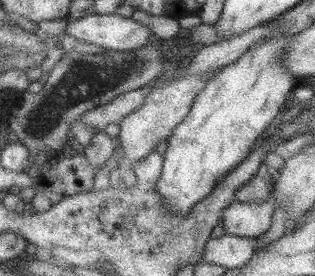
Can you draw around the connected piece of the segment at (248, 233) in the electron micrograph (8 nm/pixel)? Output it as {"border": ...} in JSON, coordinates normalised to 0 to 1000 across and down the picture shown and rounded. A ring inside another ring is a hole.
{"border":[[[863,692],[835,732],[746,728],[705,768],[702,801],[714,826],[708,844],[759,859],[819,859],[854,830],[870,757]]]}

